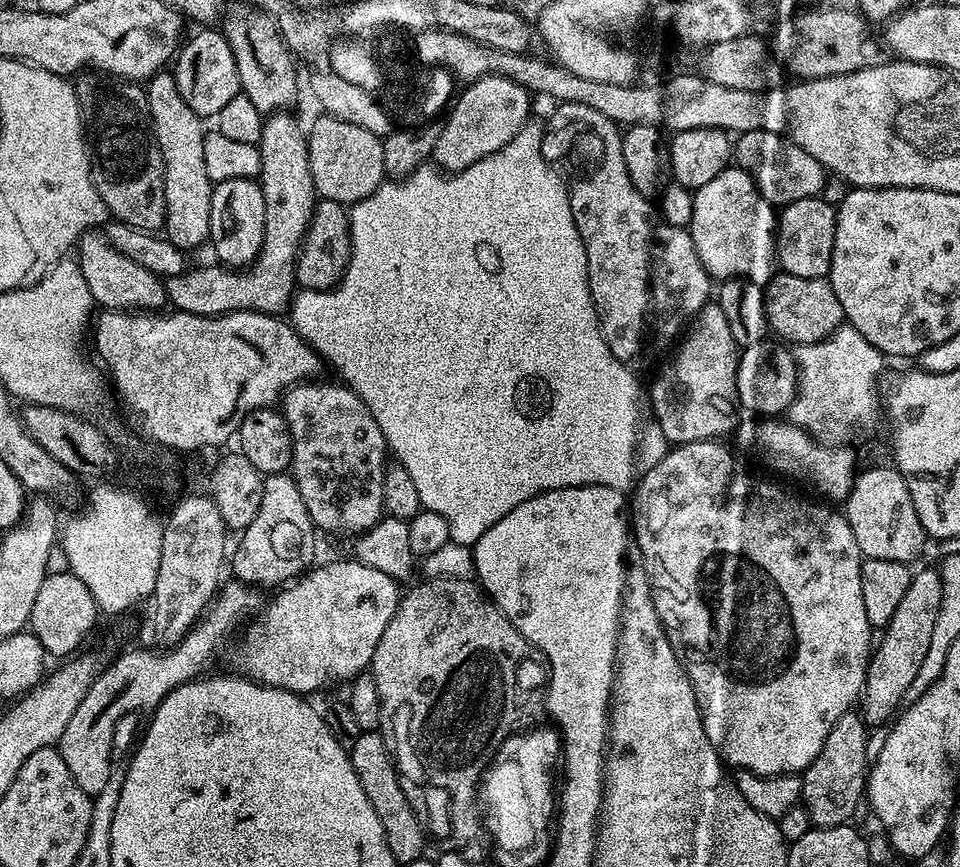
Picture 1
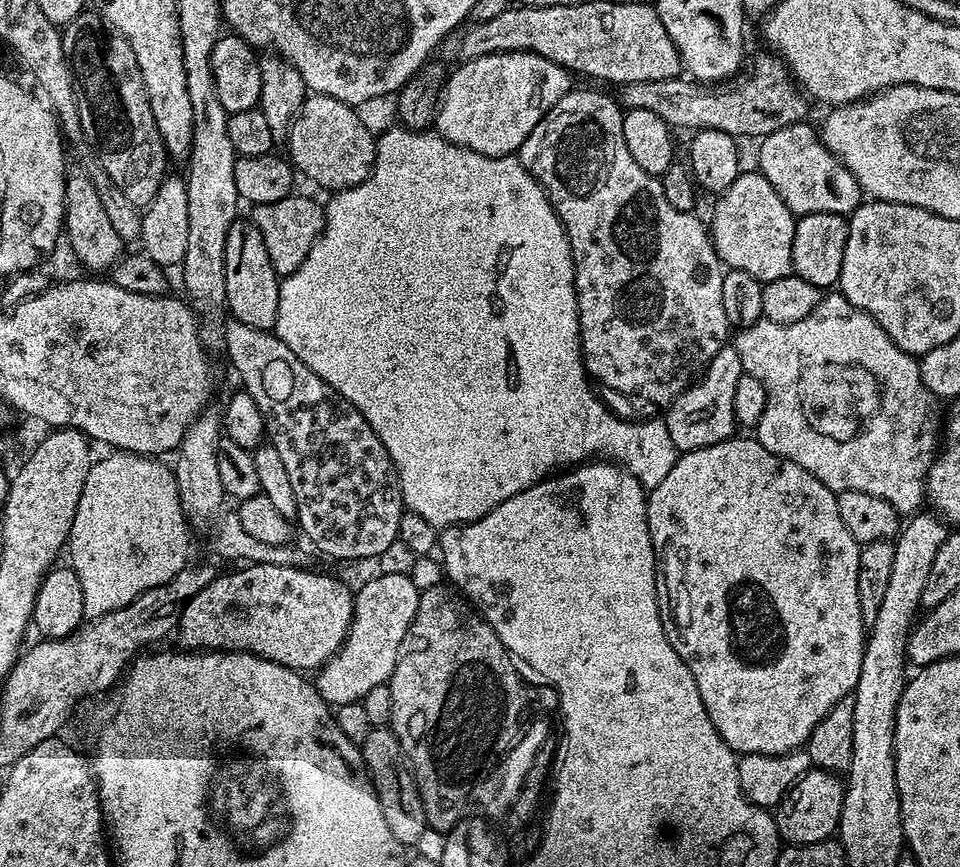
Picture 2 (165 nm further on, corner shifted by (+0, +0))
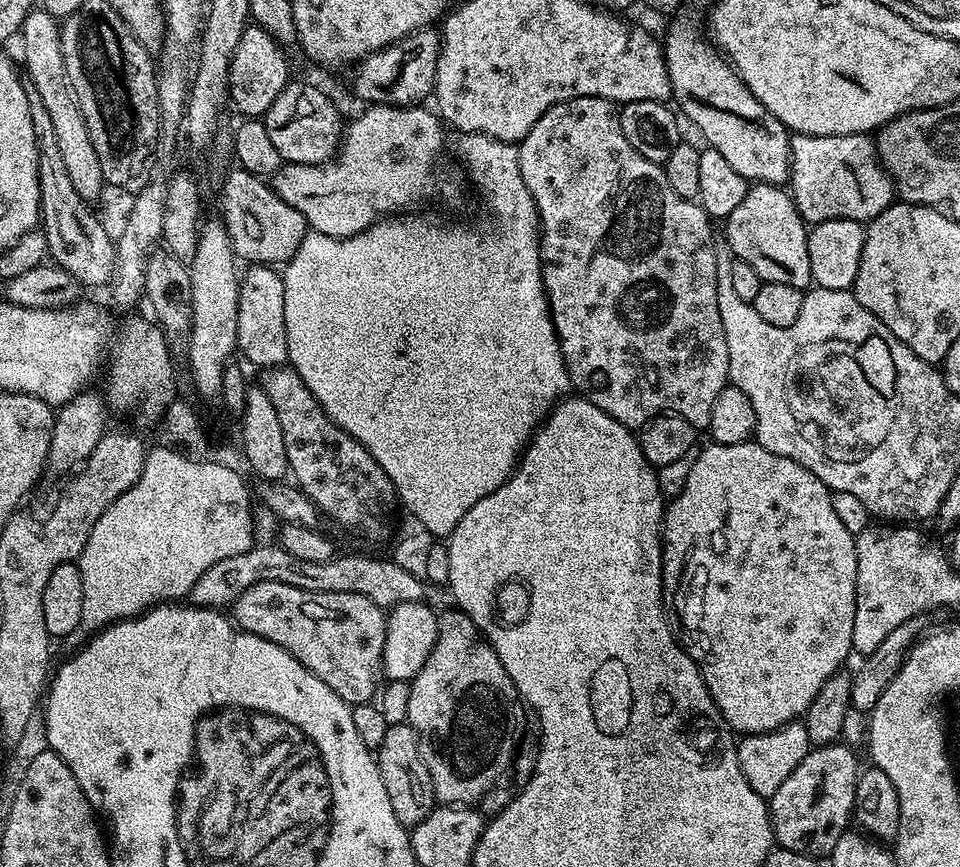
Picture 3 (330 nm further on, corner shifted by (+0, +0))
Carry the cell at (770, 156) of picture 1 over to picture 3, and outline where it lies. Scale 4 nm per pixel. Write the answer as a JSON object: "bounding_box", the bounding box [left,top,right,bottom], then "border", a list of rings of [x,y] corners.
{"bounding_box":[790,133,894,225],"border":[[[799,133],[790,140],[790,195],[809,225],[827,220],[874,219],[894,200],[894,185],[877,155],[873,137],[811,136]]]}

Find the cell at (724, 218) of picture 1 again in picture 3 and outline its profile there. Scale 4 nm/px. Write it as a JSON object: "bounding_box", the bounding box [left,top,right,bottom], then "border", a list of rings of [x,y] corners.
{"bounding_box":[726,183,812,289],"border":[[[753,183],[746,198],[726,218],[728,244],[735,259],[754,266],[763,283],[786,282],[790,286],[807,289],[812,284],[810,250],[806,222],[796,209],[791,195],[774,184]]]}

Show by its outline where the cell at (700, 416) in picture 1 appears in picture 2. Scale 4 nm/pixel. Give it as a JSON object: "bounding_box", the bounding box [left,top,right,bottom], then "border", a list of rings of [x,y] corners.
{"bounding_box":[663,346,746,453],"border":[[[726,346],[704,369],[691,388],[667,405],[668,416],[663,417],[670,442],[674,442],[677,453],[693,452],[706,446],[714,446],[723,440],[733,439],[738,425],[734,414],[734,390],[738,390],[738,378],[746,375],[735,347]]]}

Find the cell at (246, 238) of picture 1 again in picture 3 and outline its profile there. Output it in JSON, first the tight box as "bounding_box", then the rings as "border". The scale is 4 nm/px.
{"bounding_box":[236,264,288,366],"border":[[[252,264],[240,276],[238,294],[238,334],[236,347],[252,364],[271,366],[288,359],[286,322],[284,321],[284,278],[275,267]]]}

